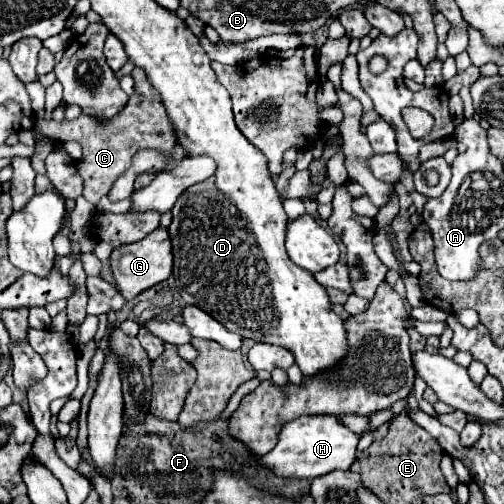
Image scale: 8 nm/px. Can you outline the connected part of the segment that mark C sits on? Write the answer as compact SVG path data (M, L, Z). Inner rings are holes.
M135 67L131 75L135 79L135 93L129 97L123 111L119 111L111 119L97 119L89 115L81 115L75 121L37 119L37 129L49 139L51 135L55 135L59 139L77 141L83 147L83 157L79 159L79 169L83 169L83 177L87 177L87 189L83 191L83 197L93 205L97 205L99 197L109 193L115 179L131 167L131 159L135 153L143 149L171 153L175 147L171 125L167 125L167 115L163 113L163 105L159 105L159 97L155 97L155 89L151 89L145 73L139 67Z

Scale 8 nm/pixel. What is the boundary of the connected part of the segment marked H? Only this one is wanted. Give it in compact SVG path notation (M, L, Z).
M303 415L283 427L275 449L263 455L259 463L267 465L279 477L313 479L335 469L349 469L357 459L357 443L359 433L345 427L335 415Z

